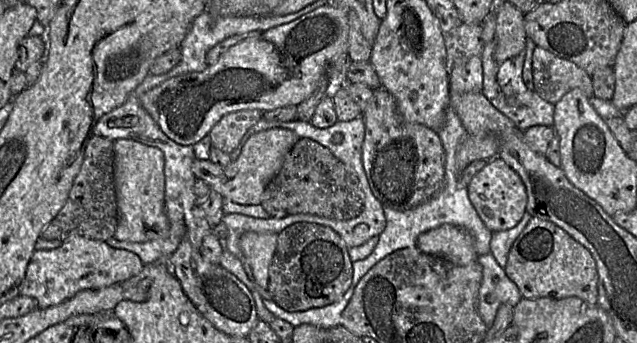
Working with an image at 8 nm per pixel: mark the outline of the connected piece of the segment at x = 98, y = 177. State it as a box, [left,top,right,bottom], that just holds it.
[41,135,119,241]

